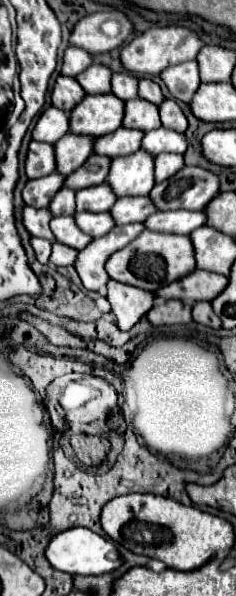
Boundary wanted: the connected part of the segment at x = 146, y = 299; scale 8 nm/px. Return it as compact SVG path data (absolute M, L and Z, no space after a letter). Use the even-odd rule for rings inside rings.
M115 281L107 283L107 301L121 331L129 331L141 317L145 317L153 307L153 299L155 295L149 291L139 291L137 287Z

